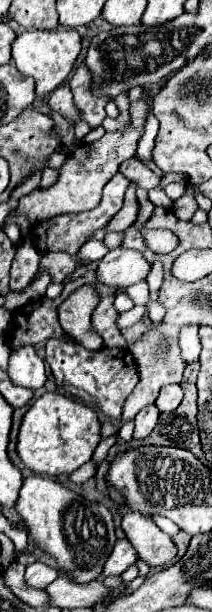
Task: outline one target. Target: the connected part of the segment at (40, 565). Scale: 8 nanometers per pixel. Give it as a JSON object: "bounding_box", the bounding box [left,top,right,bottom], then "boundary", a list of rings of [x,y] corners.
{"bounding_box":[26,562,58,588],"boundary":[[[34,562],[26,568],[26,584],[32,588],[46,588],[48,584],[52,584],[58,578],[58,570],[44,564],[44,562]]]}

